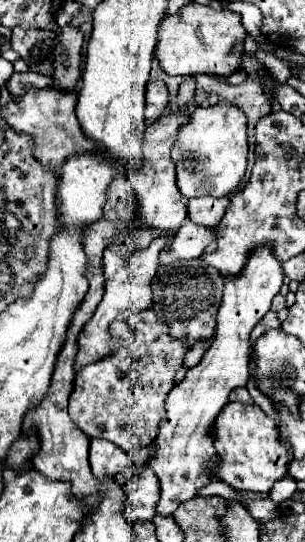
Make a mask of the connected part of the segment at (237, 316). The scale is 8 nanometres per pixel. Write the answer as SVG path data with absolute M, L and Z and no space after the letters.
M255 249L255 253L251 253L251 261L247 261L247 269L243 269L243 273L239 273L239 277L235 277L235 281L225 281L225 291L223 291L223 301L217 313L217 331L215 331L215 339L211 343L211 347L207 349L207 353L203 355L203 359L199 361L199 365L195 365L193 369L187 371L185 379L175 385L165 401L165 419L159 423L159 435L157 435L157 449L155 453L149 457L149 465L153 467L153 471L159 477L159 487L161 487L161 497L157 501L157 515L169 517L175 513L175 509L181 505L181 501L189 501L193 497L197 497L199 489L209 485L215 479L215 465L219 465L219 461L215 461L215 449L213 449L213 431L215 431L215 419L221 413L221 409L227 405L229 401L229 393L235 387L241 387L247 383L249 379L249 333L253 331L253 327L265 317L265 313L271 307L271 299L279 293L283 285L283 267L281 261L275 261L275 257L271 257L271 249Z

